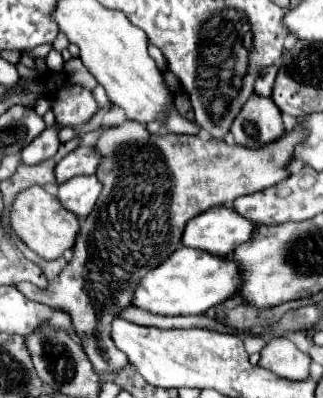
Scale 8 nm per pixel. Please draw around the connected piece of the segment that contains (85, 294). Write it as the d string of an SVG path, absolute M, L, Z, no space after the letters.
M125 121L117 127L105 127L95 145L101 155L97 177L103 183L103 191L95 209L83 221L79 239L73 247L71 263L67 263L67 267L61 271L59 281L55 285L49 285L47 289L37 289L31 283L19 283L17 289L31 301L39 301L51 309L63 309L65 313L69 313L75 335L81 341L95 373L119 373L129 361L127 355L119 351L111 341L111 321L117 319L125 307L131 307L135 285L143 279L143 275L155 269L155 265L167 261L167 257L181 245L181 235L189 219L211 207L231 205L237 197L261 191L287 179L295 145L303 143L305 139L307 129L301 123L295 123L295 127L291 131L285 131L279 141L273 141L259 151L241 145L227 145L225 141L203 141L197 135L149 135L145 125L135 121Z

